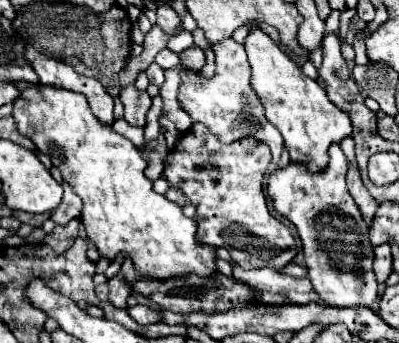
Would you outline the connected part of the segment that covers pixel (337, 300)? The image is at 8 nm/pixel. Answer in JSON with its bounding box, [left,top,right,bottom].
[268,145,378,307]

